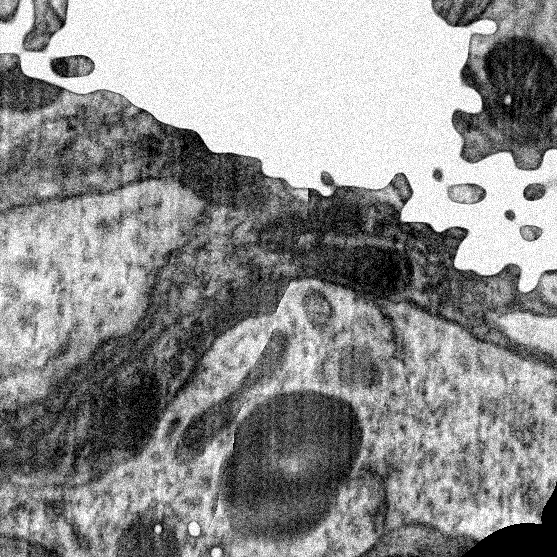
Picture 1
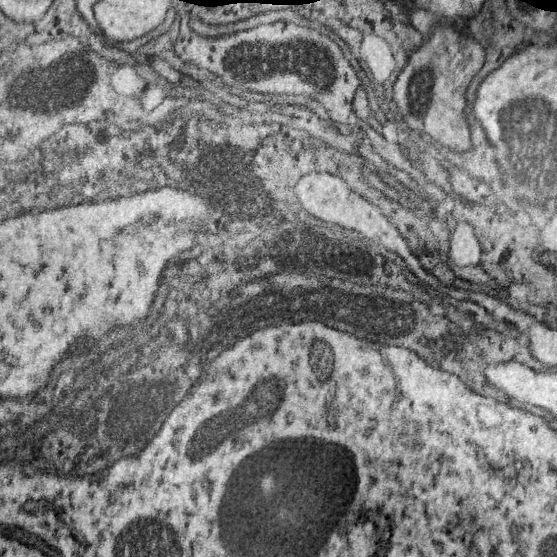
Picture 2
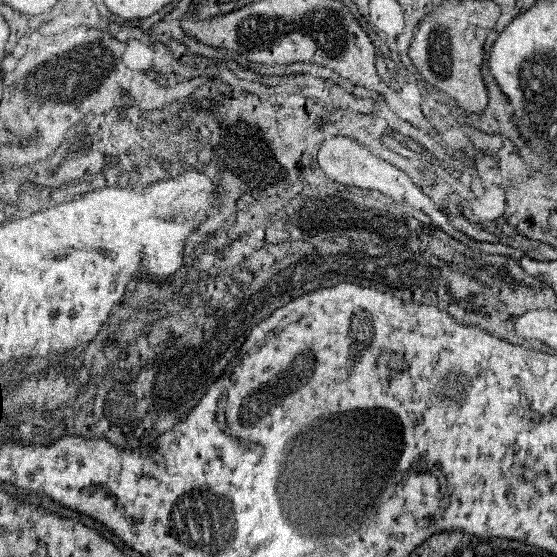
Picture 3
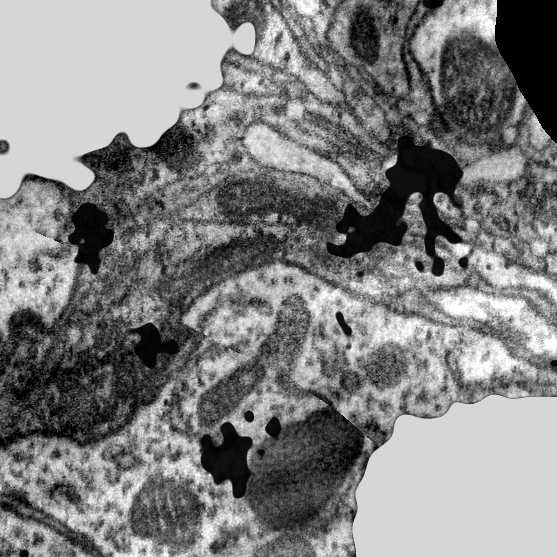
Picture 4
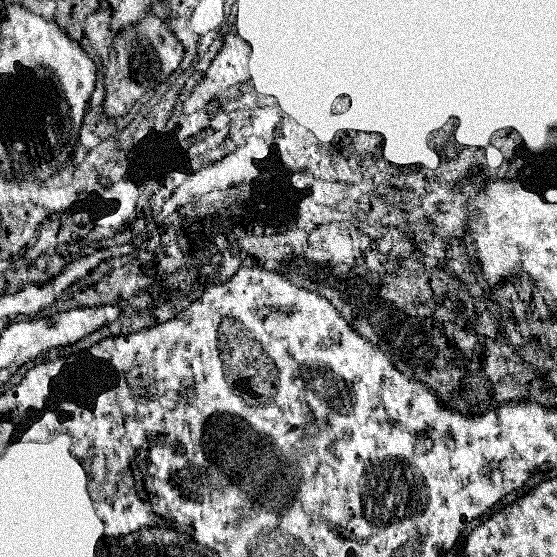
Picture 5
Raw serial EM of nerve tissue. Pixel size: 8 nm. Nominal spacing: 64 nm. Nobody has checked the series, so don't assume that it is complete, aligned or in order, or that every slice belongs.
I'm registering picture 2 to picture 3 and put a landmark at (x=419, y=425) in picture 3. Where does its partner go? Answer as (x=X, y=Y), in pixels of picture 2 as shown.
(x=374, y=463)

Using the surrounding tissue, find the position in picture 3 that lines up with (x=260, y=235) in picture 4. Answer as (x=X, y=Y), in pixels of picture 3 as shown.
(x=334, y=249)

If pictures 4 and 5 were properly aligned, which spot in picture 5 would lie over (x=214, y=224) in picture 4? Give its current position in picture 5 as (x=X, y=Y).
(x=306, y=235)

